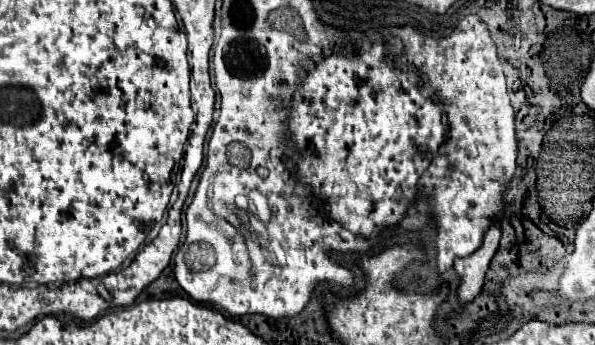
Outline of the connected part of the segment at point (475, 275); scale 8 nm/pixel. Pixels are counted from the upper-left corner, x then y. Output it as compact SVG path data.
M492 221L492 225L486 229L484 233L484 241L480 245L480 249L476 249L476 253L464 257L464 259L456 259L454 261L454 269L458 271L460 287L458 287L458 299L460 301L472 301L484 285L484 275L488 271L488 265L498 249L500 243L500 223Z

